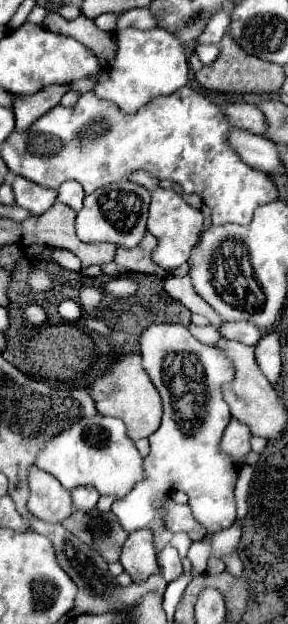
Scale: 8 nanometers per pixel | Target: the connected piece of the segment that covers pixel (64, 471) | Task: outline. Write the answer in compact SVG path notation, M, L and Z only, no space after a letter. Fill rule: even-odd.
M99 414L95 418L85 418L51 438L37 458L37 468L53 474L67 490L77 486L93 486L99 494L113 496L115 500L127 496L135 484L145 478L143 458L133 440L129 440L125 424L119 418Z

